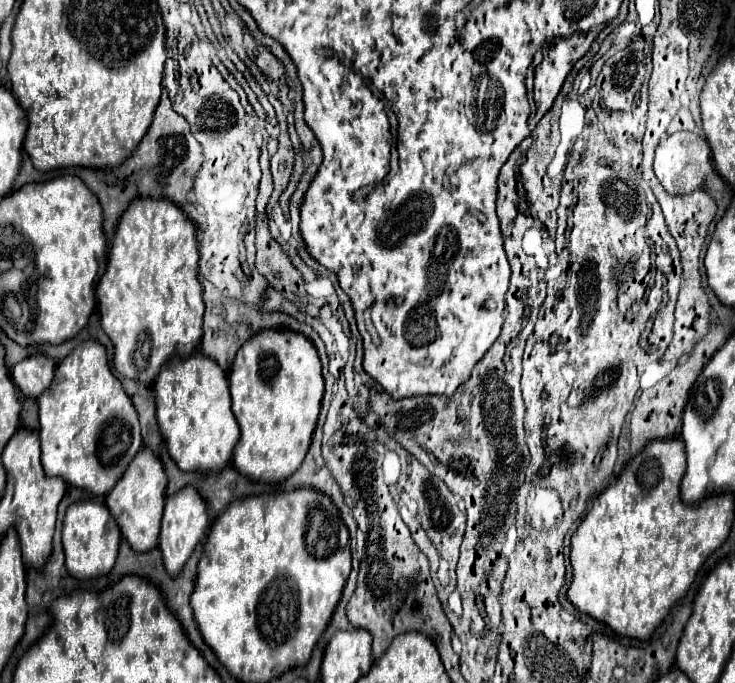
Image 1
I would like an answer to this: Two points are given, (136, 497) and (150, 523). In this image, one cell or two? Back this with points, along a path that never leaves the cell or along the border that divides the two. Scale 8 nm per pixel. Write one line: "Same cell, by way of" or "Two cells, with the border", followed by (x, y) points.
Same cell, by way of (142, 510)

